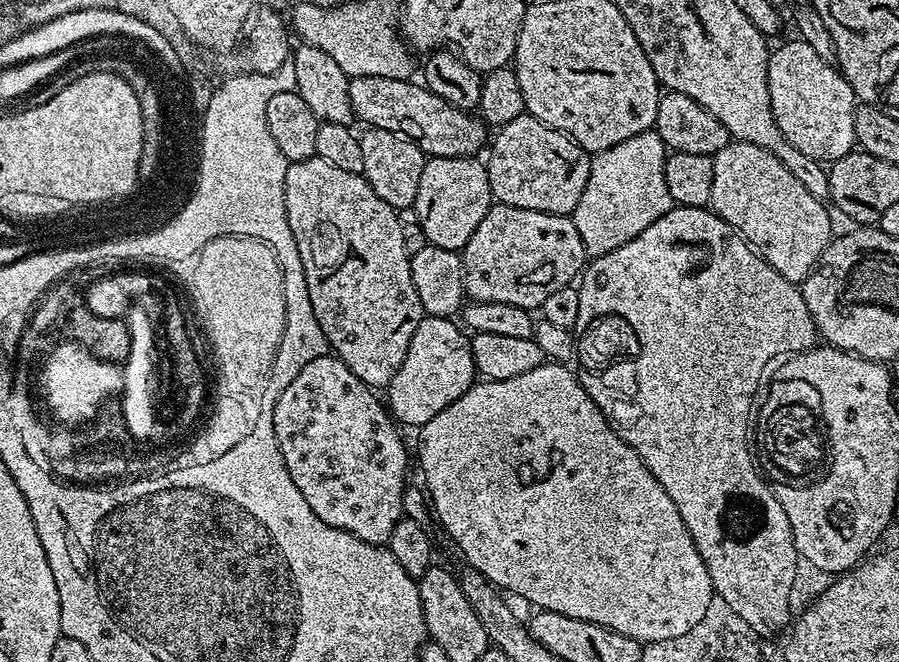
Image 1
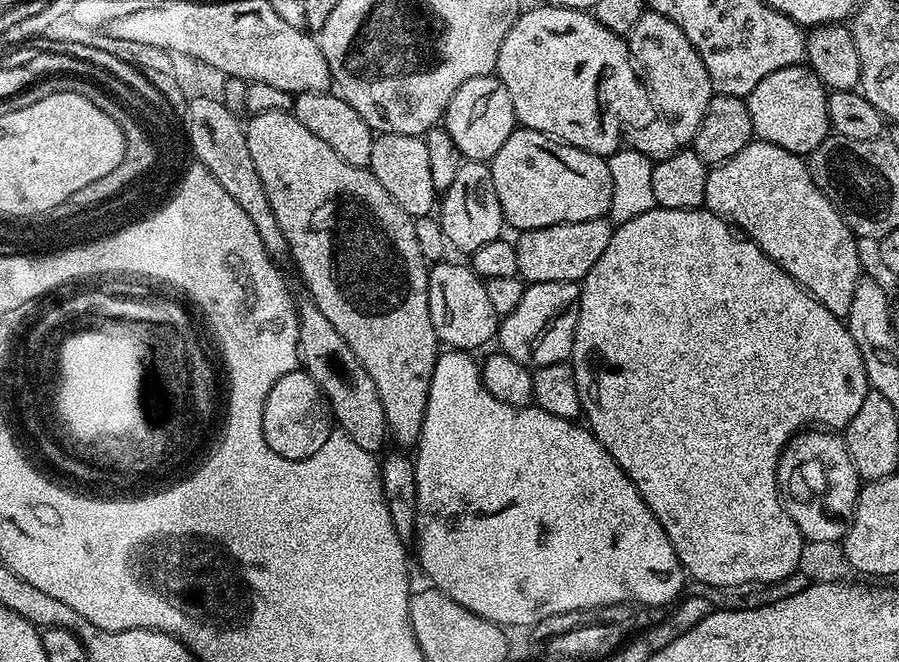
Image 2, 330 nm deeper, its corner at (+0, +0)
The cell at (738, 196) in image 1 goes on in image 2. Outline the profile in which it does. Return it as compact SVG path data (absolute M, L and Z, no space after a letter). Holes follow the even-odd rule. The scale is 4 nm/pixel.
M765 140L748 143L726 163L708 168L704 208L735 225L787 276L794 277L805 292L826 306L830 314L847 317L862 275L858 244L855 239L844 240L844 244L824 244L824 248L812 252L808 260L800 256L800 228L796 228L792 220L800 220L800 216L832 216L836 208L824 197L822 190L814 186L807 163L796 164L794 153Z

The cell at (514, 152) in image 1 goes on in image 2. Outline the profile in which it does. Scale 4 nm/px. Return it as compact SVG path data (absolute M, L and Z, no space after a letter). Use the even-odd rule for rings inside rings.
M518 126L510 134L510 138L502 142L502 150L498 150L498 154L492 157L490 167L494 194L498 194L504 219L520 232L529 232L535 228L549 228L555 224L577 224L608 216L612 197L610 166L605 157L595 156L593 152L576 148L572 144L561 144L560 141L538 130Z

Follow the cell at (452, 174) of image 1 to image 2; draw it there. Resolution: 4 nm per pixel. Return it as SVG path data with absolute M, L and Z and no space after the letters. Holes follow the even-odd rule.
M469 160L461 163L461 168L452 176L448 189L443 189L442 199L438 204L438 219L442 230L446 230L446 238L453 249L465 254L477 252L486 242L501 239L506 221L502 214L502 206L498 202L498 194L494 194L492 169L487 163Z

